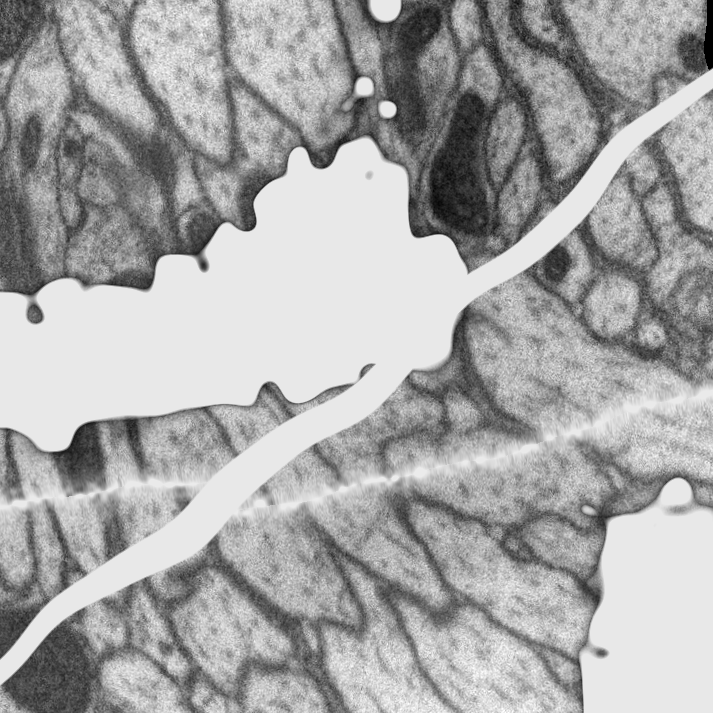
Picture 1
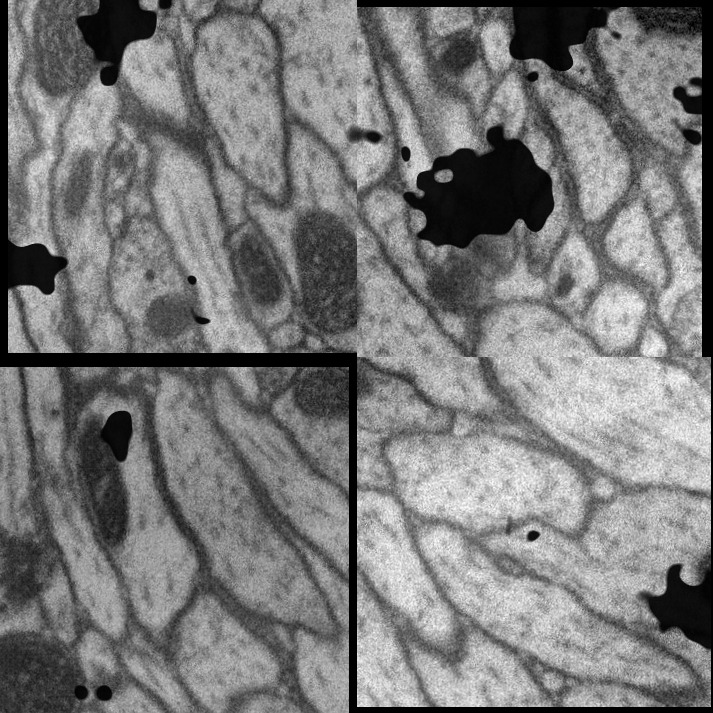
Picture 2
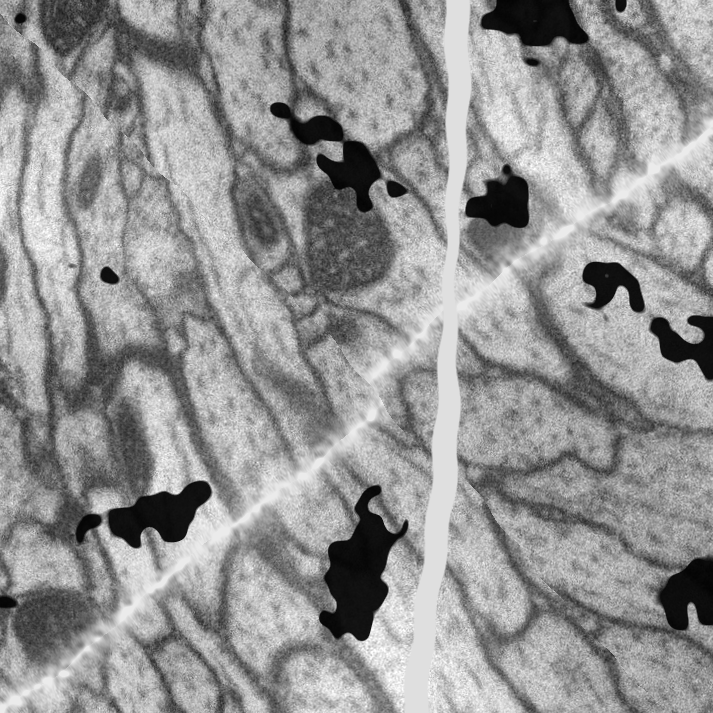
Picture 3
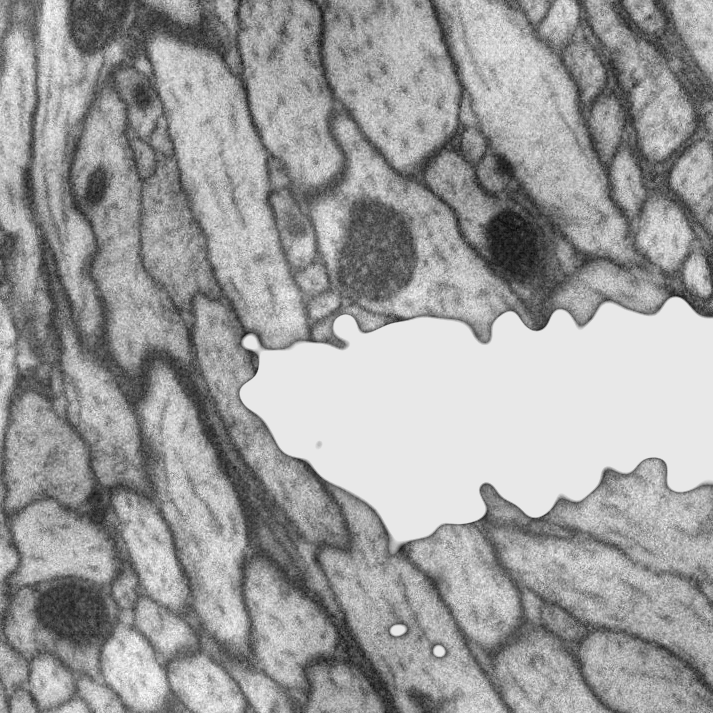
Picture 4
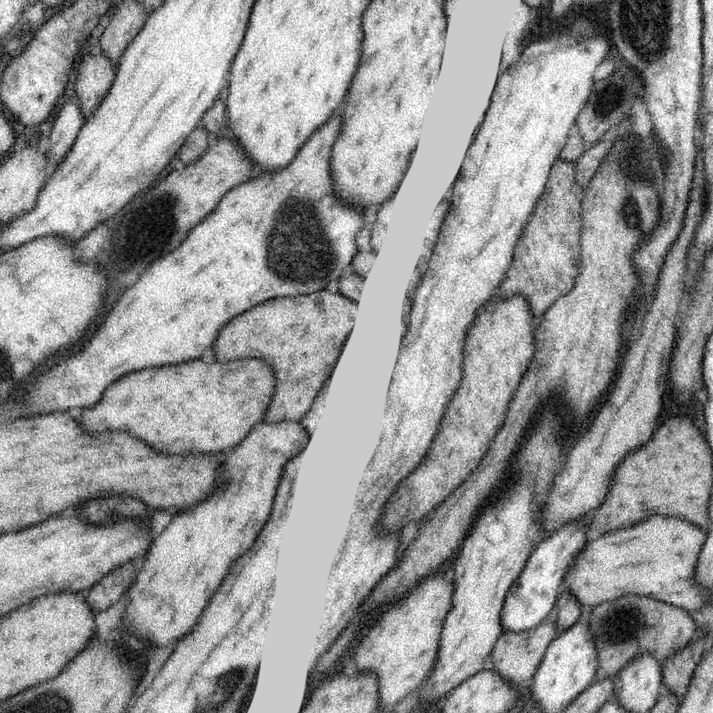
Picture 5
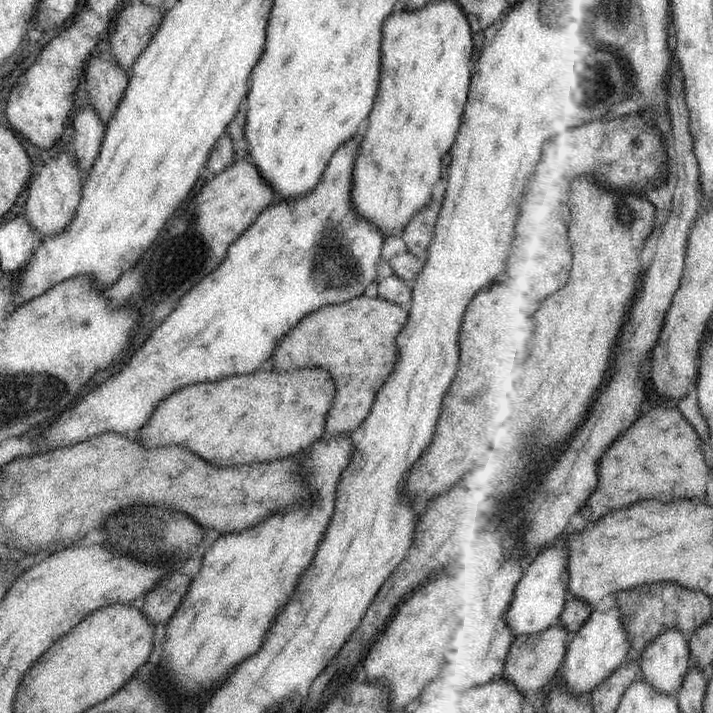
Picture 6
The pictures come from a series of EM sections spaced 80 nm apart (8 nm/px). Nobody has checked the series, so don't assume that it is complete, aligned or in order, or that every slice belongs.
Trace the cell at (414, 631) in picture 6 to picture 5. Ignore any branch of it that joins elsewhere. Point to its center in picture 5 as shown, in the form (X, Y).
(401, 647)

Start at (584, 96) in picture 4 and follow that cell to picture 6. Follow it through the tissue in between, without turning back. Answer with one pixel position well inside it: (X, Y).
(135, 26)

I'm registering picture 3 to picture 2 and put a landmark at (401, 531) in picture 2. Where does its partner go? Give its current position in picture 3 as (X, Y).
(466, 492)

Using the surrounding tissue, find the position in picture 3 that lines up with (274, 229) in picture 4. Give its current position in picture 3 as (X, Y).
(241, 225)

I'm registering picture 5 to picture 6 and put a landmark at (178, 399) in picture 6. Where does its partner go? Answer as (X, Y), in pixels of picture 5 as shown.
(131, 378)

